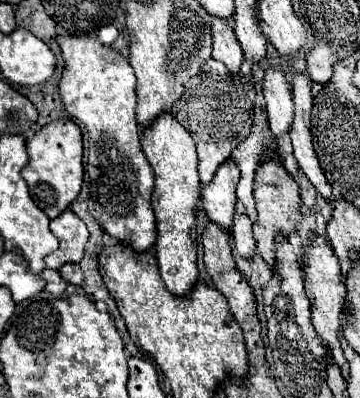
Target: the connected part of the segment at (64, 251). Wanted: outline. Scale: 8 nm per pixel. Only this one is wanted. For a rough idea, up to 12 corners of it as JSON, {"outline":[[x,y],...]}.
{"outline":[[71,209],[51,219],[59,249],[47,267],[79,263],[89,239],[85,223]]}

